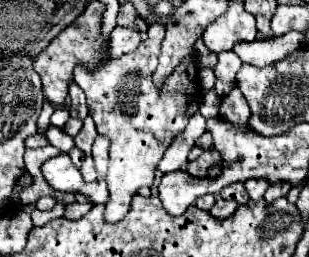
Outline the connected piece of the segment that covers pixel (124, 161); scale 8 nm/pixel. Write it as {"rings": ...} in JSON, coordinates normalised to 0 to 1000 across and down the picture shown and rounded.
{"rings":[[[518,78],[485,86],[472,163],[460,163],[447,179],[447,195],[421,202],[408,226],[330,233],[311,249],[304,272],[285,272],[278,249],[252,249],[239,265],[239,319],[278,358],[285,420],[291,420],[291,444],[311,475],[317,521],[343,521],[362,553],[356,560],[350,685],[343,685],[350,747],[356,747],[356,778],[343,786],[343,856],[356,856],[356,864],[382,864],[414,825],[421,778],[447,747],[453,724],[492,716],[492,693],[505,677],[505,646],[511,646],[518,615],[531,607],[531,584],[550,568],[563,529],[576,529],[576,514],[589,514],[602,498],[615,451],[628,451],[641,436],[654,335],[641,319],[641,210],[634,210],[634,195],[621,195],[615,218],[602,233],[589,233],[576,249],[576,265],[563,265],[563,280],[524,319],[518,342],[505,342],[505,327],[492,319],[492,288],[505,272],[505,233],[511,233],[518,179],[531,156],[531,109],[537,101]]]}

